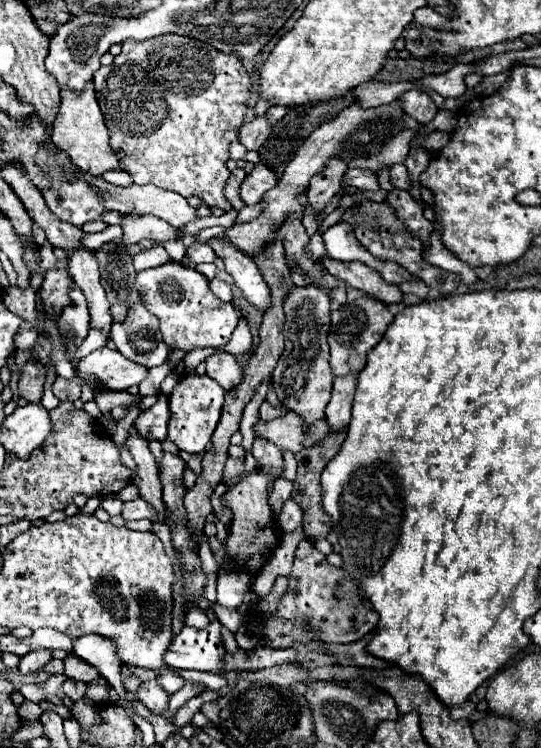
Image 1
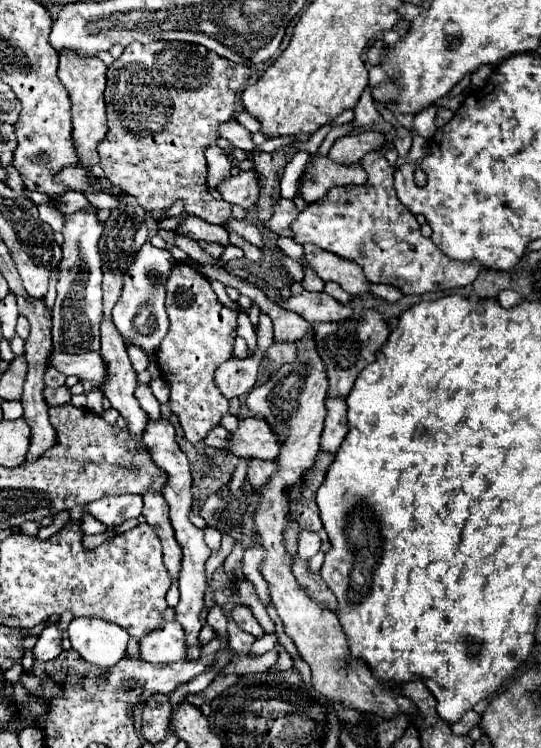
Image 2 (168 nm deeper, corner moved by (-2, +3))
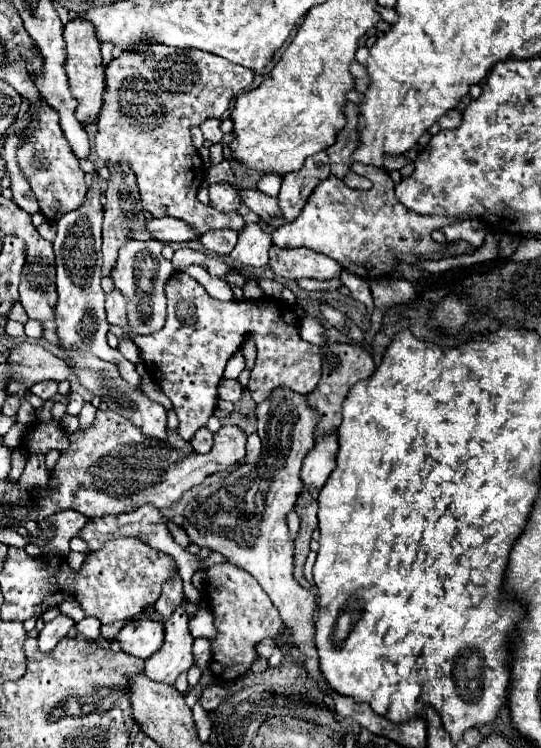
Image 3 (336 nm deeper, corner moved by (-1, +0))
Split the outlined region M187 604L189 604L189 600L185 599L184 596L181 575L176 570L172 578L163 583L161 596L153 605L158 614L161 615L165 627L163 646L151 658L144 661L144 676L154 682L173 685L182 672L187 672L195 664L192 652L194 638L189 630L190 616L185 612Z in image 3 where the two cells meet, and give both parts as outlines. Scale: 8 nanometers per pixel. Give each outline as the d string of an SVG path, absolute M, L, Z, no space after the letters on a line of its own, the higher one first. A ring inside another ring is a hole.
M176 570L172 578L163 583L161 596L155 601L153 607L161 615L163 621L167 621L184 599L181 575Z
M182 600L171 617L163 621L163 646L144 661L144 676L154 682L173 685L182 672L187 672L195 664L192 652L194 638L189 630L190 616L185 612L187 604L189 600Z

